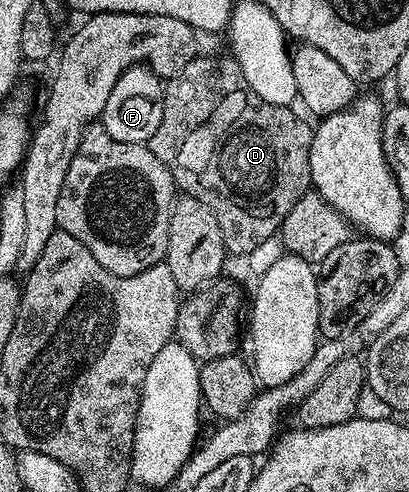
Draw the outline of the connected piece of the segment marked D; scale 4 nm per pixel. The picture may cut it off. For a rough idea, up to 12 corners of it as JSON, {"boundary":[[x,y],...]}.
{"boundary":[[231,56],[164,87],[147,146],[229,255],[312,184],[314,126]]}

